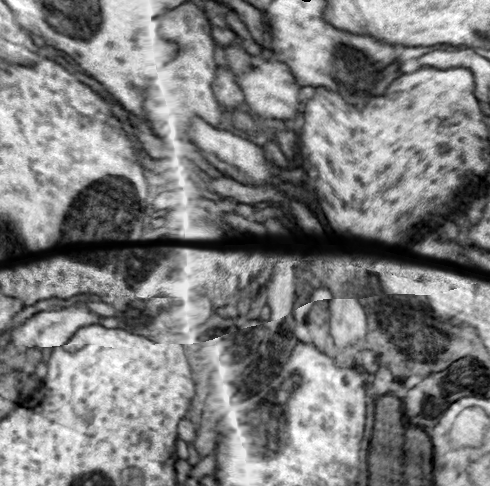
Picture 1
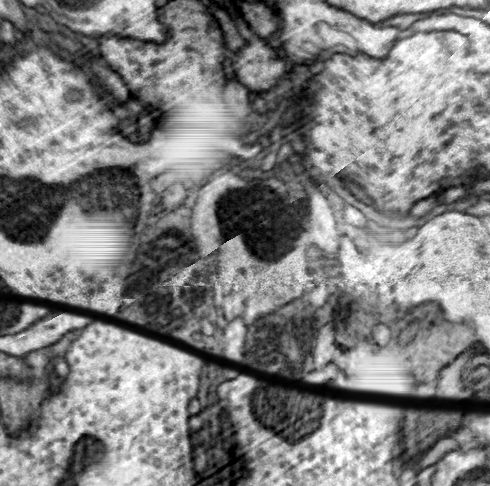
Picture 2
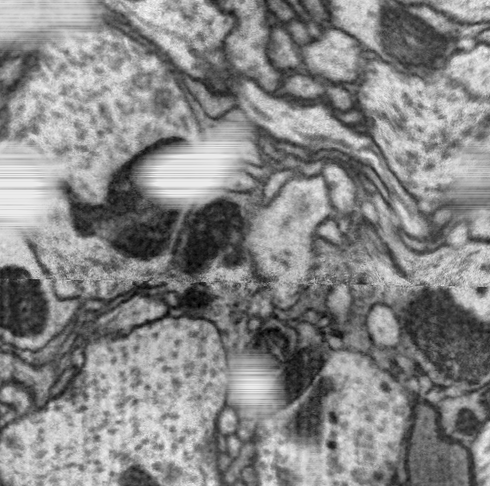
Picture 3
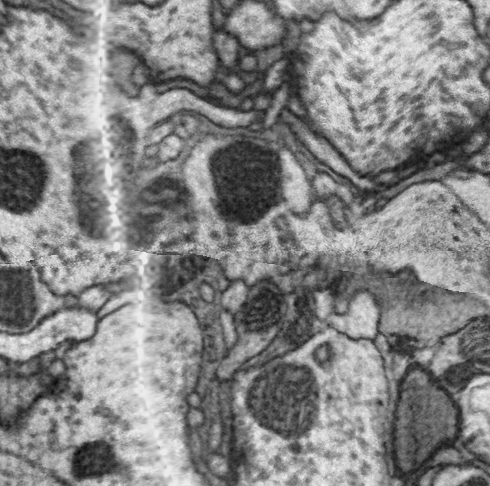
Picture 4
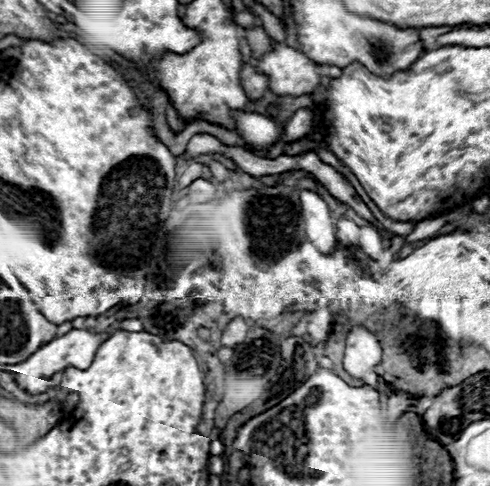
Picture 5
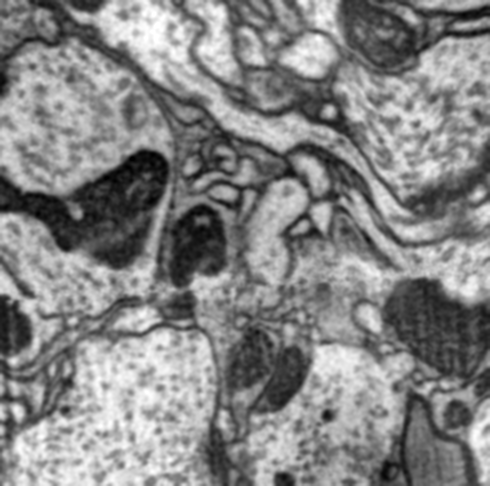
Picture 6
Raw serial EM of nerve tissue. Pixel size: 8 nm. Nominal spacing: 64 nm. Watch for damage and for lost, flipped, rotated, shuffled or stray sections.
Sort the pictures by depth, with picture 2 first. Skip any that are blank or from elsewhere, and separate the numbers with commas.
2, 4, 5, 1, 3, 6

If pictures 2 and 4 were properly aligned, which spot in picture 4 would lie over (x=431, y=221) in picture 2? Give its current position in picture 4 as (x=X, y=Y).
(x=404, y=188)

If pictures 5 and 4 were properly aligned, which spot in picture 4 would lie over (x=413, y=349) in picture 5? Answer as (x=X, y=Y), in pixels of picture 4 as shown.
(x=416, y=303)

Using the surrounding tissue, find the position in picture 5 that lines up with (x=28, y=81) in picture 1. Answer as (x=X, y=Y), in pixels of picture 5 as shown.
(x=53, y=61)

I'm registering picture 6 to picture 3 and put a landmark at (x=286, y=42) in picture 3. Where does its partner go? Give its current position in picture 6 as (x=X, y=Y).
(x=252, y=45)

